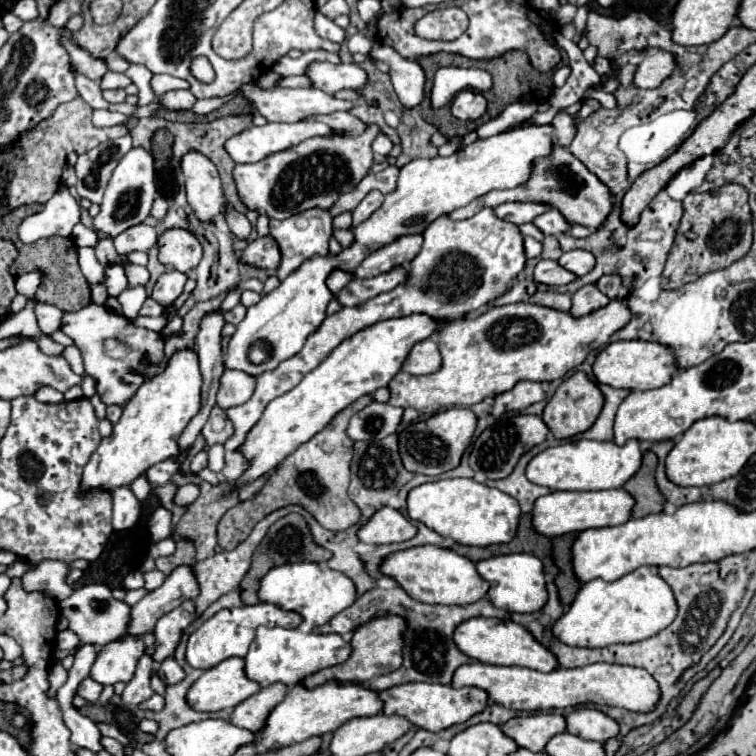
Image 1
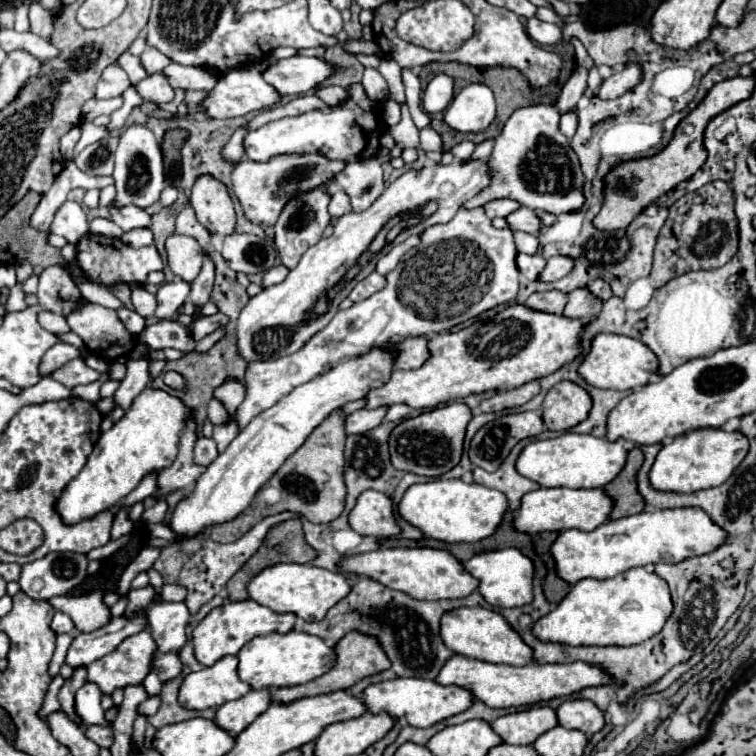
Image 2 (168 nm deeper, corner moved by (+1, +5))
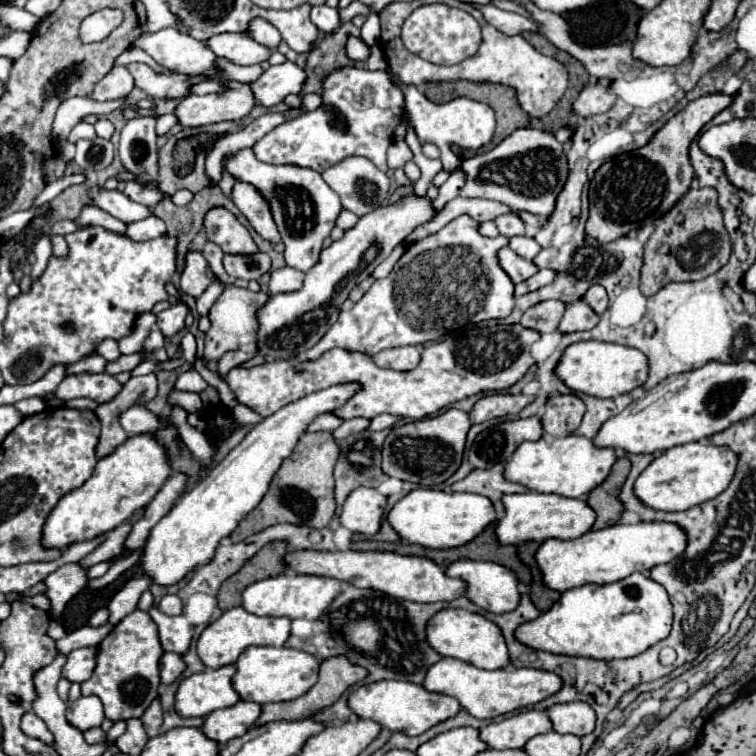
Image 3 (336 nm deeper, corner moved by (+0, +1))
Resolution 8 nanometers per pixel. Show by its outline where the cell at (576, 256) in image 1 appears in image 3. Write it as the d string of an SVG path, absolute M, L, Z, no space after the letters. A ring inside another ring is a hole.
M540 269L540 271L538 271L536 275L532 275L530 279L518 283L516 289L514 289L514 295L520 297L520 295L526 295L526 293L530 293L530 291L536 291L536 289L540 289L540 287L552 283L554 277L556 277L554 271L550 271L550 269Z

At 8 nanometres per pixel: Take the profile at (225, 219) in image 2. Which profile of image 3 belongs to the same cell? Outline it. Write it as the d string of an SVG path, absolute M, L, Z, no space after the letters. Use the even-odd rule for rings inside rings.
M222 207L210 209L204 221L204 231L208 239L216 243L224 253L234 255L258 253L258 247L248 229L228 209Z

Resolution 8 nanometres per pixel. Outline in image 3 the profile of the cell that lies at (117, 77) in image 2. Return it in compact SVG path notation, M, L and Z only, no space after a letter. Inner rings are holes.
M112 67L110 73L94 87L92 99L108 101L108 99L122 99L134 89L134 79L126 67Z

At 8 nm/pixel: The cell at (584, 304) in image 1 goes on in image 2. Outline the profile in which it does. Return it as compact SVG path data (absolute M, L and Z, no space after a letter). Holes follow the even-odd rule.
M581 287L581 289L575 289L573 293L569 293L569 303L565 307L565 315L587 323L593 317L597 317L601 307L603 307L603 301L597 301L597 297L593 297L593 293L589 293L587 287Z

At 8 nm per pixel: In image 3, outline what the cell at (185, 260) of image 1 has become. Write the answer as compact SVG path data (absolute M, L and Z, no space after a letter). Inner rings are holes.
M190 251L186 255L186 269L180 277L180 287L186 295L200 297L204 289L214 281L214 273L210 273L208 261L198 251Z

